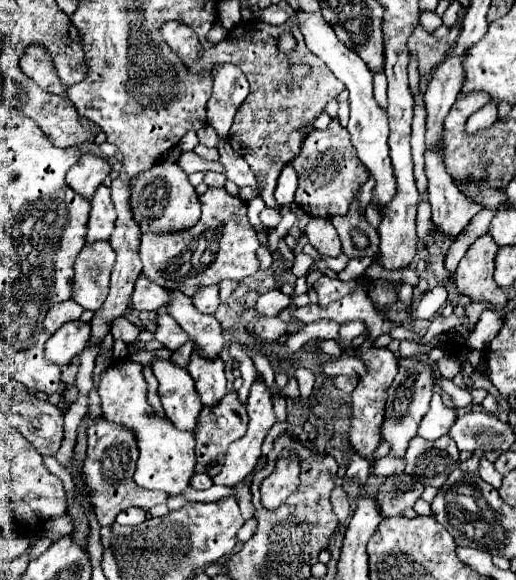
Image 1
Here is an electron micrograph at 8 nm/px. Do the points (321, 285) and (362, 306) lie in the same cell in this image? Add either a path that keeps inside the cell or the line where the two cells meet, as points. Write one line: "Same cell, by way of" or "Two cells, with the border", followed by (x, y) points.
Two cells, with the border (322, 306), (327, 306), (329, 303), (332, 303), (333, 301), (338, 301), (339, 299), (342, 299), (343, 297), (350, 295), (357, 288), (357, 280)

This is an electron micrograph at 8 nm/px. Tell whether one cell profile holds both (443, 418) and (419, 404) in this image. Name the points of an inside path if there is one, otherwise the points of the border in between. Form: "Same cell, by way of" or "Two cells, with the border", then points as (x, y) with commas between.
Two cells, with the border (418, 436), (418, 428), (420, 422), (423, 420), (423, 417), (425, 417), (425, 415), (429, 412), (430, 402), (435, 391)

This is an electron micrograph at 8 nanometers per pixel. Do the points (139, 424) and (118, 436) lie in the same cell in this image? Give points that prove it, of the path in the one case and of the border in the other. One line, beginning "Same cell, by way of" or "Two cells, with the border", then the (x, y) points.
Two cells, with the border (99, 419), (122, 425), (133, 432), (139, 450), (139, 458), (136, 462), (133, 481), (143, 489), (164, 491), (170, 496)

